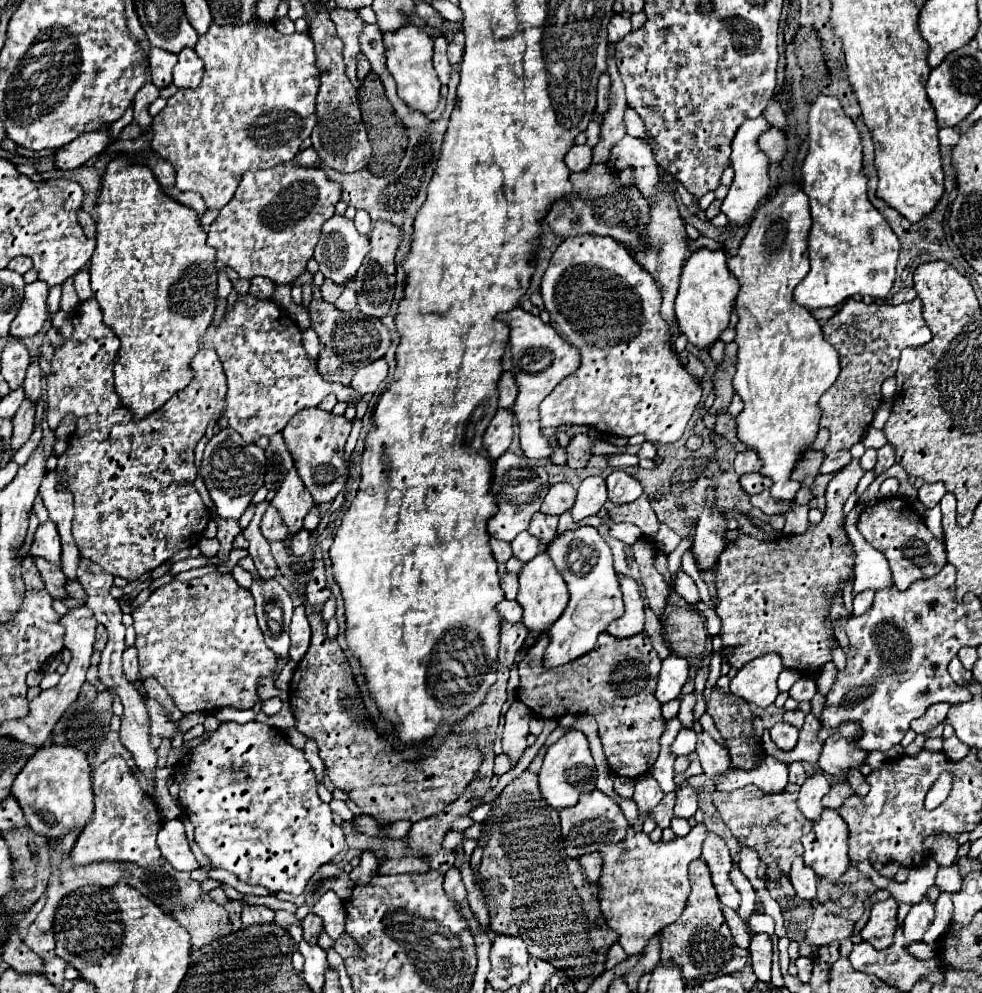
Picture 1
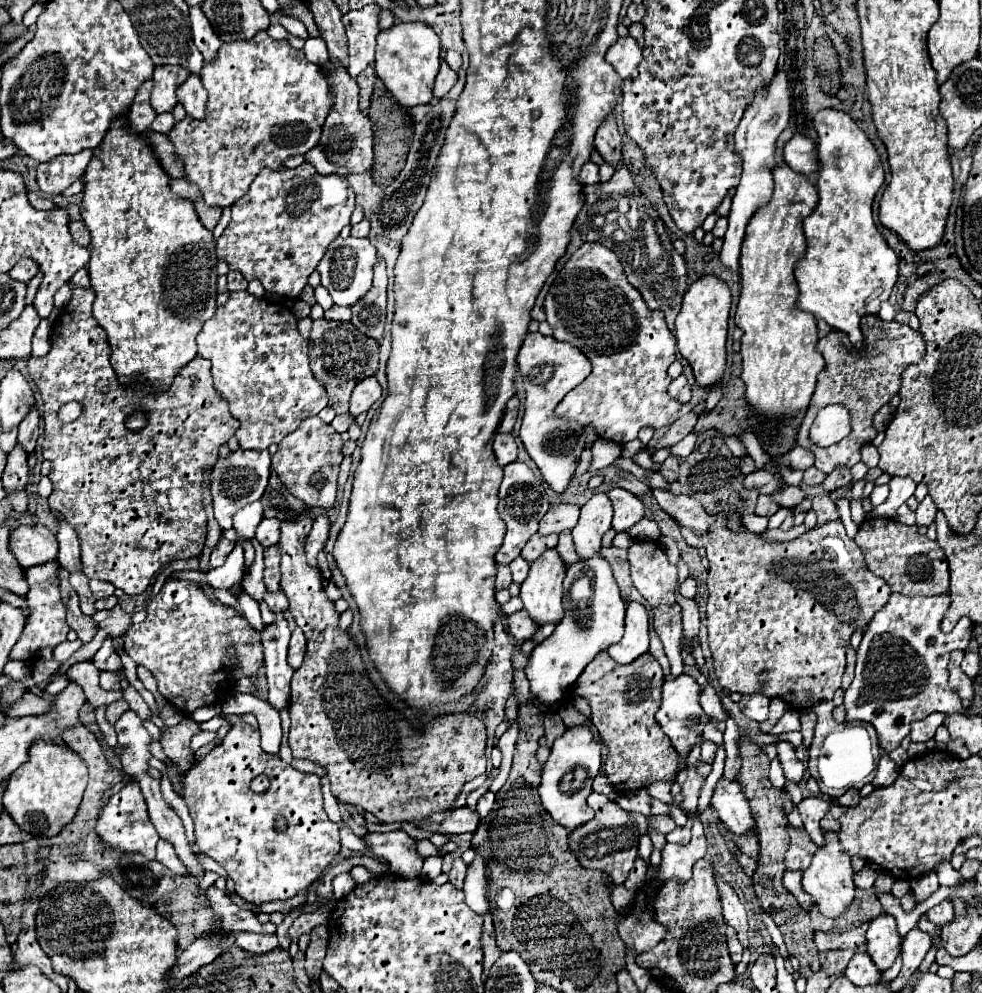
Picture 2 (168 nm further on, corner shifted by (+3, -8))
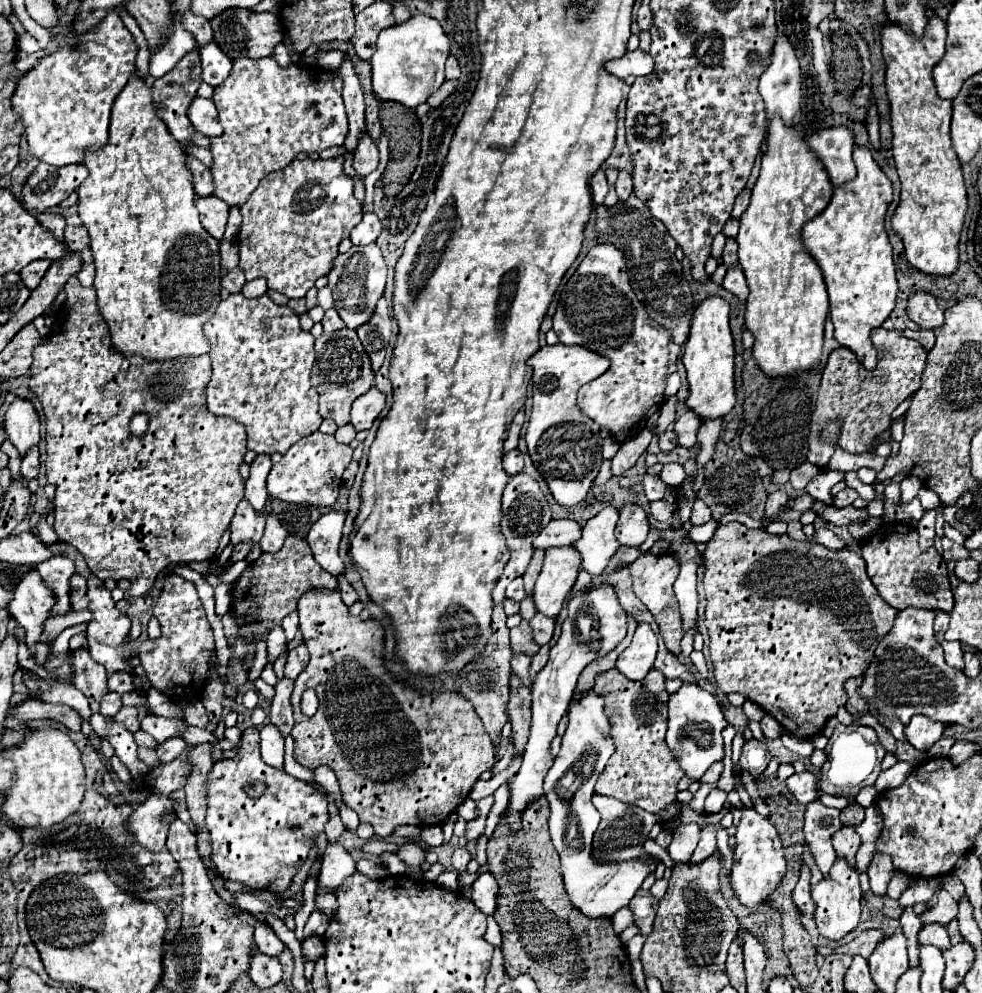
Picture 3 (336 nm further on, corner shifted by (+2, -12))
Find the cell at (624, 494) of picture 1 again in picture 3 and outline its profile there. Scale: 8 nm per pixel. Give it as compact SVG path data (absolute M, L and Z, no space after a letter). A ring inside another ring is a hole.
M626 505L620 511L620 521L616 527L616 535L618 535L620 545L640 547L646 541L648 531L650 531L650 523L648 523L648 517L642 507Z

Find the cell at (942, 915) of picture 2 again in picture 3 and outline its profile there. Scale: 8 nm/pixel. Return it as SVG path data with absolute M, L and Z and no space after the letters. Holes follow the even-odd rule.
M932 923L932 925L922 927L920 933L918 933L918 943L920 945L934 945L940 951L946 951L946 949L952 947L950 937L948 937L948 931L944 927L938 927L938 923Z

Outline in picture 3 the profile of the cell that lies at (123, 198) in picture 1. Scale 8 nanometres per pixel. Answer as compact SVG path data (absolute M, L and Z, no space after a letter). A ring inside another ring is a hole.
M134 73L128 79L128 85L120 91L120 95L114 101L112 111L114 111L114 115L110 119L110 139L108 139L106 147L102 147L102 151L86 151L82 165L88 169L90 175L78 187L78 197L80 197L78 199L78 215L82 219L82 225L88 229L90 247L92 247L94 265L96 265L94 289L98 291L98 309L100 309L102 317L106 319L106 323L110 327L114 347L124 355L142 355L146 359L158 359L158 361L170 359L170 357L204 355L204 353L210 351L210 341L206 339L202 327L214 315L214 311L220 303L220 251L218 251L218 241L210 233L206 233L206 229L200 225L198 209L194 205L196 193L194 193L194 185L192 185L192 173L186 167L186 151L168 133L166 123L158 117L156 107L154 107L154 99L152 99L152 87L146 83L146 79L142 75ZM148 131L154 131L154 135L156 135L152 141L146 139Z

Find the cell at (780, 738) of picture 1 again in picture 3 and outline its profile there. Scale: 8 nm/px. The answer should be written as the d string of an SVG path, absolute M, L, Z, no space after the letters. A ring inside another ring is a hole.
M810 771L794 773L786 783L788 783L790 793L802 805L808 805L808 803L812 803L812 801L818 799L818 777L814 773L810 773Z

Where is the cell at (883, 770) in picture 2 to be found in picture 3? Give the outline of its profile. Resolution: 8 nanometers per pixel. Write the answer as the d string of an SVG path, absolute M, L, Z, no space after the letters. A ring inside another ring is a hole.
M898 761L894 767L890 767L888 771L882 771L880 777L876 779L874 787L878 791L886 791L886 789L894 789L898 785L904 783L904 779L910 775L912 771L912 763L904 763L904 761Z

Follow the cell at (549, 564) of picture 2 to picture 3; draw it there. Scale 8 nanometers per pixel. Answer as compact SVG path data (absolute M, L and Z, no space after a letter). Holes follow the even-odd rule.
M552 547L546 551L542 573L534 587L534 603L546 617L558 617L564 599L576 583L582 555L574 547Z

